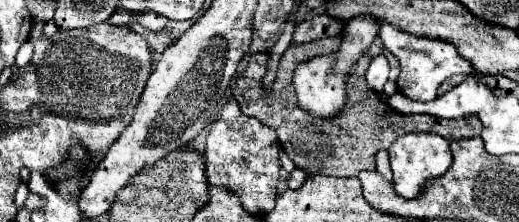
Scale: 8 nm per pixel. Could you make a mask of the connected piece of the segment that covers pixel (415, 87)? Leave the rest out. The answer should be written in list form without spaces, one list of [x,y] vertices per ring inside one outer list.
[[[383,23],[381,25],[381,31],[379,31],[381,39],[383,39],[383,45],[387,51],[391,51],[397,59],[399,59],[399,65],[401,65],[401,75],[397,79],[397,89],[407,95],[409,99],[413,101],[433,101],[437,97],[437,89],[439,85],[461,73],[461,75],[469,75],[473,71],[471,63],[467,63],[455,45],[451,43],[443,43],[441,39],[427,39],[427,37],[415,37],[407,31],[399,31],[399,27],[391,27],[389,23]]]

